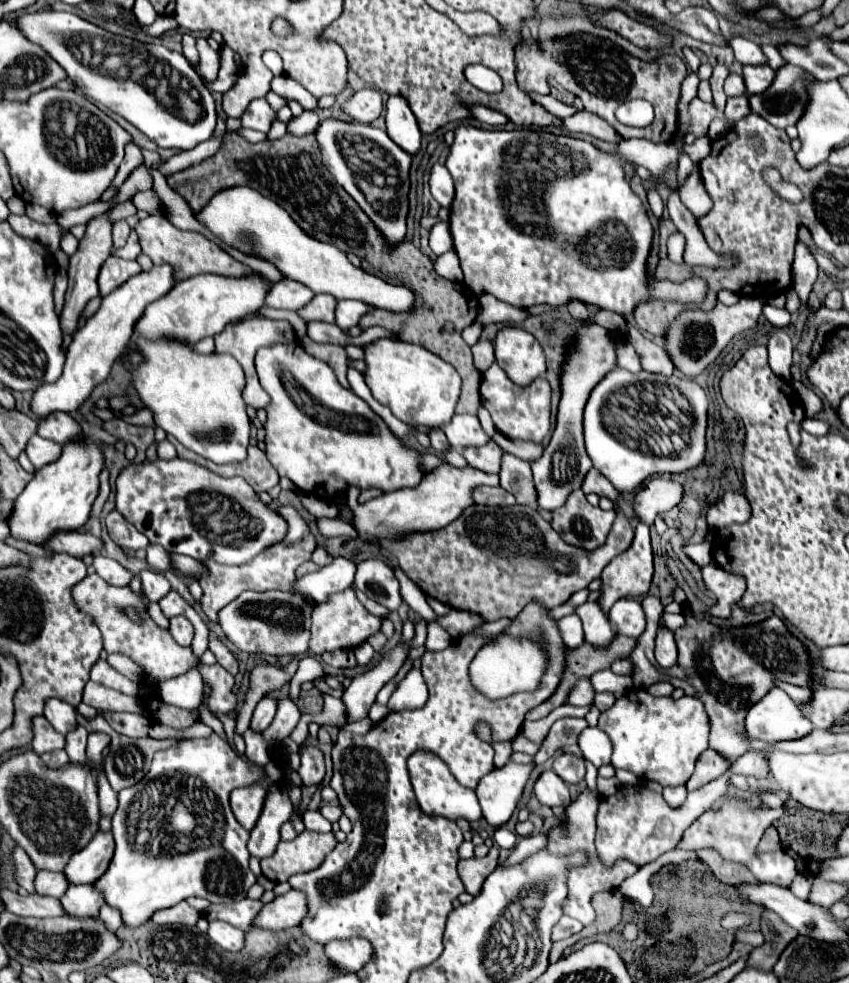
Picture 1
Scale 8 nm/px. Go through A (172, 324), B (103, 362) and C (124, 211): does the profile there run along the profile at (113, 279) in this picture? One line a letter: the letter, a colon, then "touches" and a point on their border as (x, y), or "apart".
A: apart
B: touches (122, 284)
C: apart

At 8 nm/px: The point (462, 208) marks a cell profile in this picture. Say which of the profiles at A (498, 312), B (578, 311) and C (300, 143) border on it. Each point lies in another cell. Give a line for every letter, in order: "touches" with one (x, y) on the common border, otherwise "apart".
A: touches (502, 301)
B: touches (576, 299)
C: touches (472, 289)

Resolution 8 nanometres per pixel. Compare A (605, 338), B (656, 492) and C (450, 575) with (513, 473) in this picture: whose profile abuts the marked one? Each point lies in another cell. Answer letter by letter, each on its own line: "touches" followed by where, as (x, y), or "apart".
A: touches (533, 484)
B: apart
C: touches (526, 505)

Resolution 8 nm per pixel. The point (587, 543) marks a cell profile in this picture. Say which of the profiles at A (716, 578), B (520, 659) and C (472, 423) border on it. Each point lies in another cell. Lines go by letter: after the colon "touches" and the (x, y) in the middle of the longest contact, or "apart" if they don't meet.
A: apart
B: apart
C: apart

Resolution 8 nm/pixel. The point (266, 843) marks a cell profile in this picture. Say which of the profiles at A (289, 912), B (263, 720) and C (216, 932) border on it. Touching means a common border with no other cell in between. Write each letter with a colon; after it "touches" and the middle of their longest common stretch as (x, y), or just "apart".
A: apart
B: apart
C: apart

